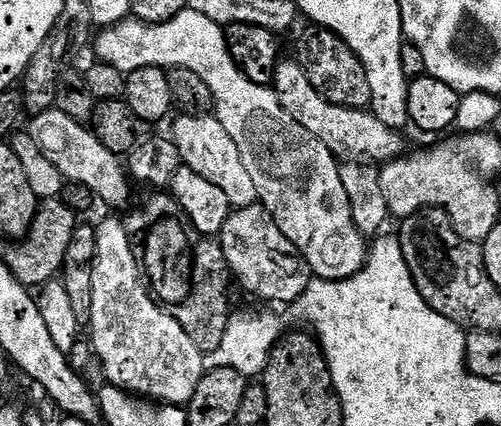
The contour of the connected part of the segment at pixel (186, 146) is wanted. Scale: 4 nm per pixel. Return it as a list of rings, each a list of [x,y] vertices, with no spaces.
[[[181,115],[173,125],[171,140],[179,147],[179,155],[184,168],[195,171],[207,179],[207,183],[215,183],[223,195],[227,195],[233,209],[242,209],[248,205],[258,204],[255,183],[251,183],[251,175],[247,175],[247,167],[243,167],[243,159],[239,155],[239,147],[227,135],[223,123],[216,115]]]

